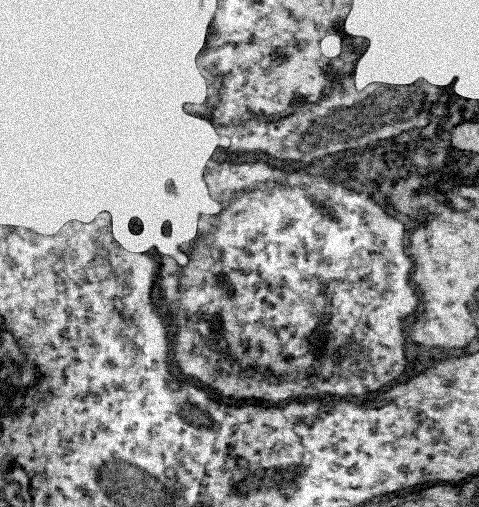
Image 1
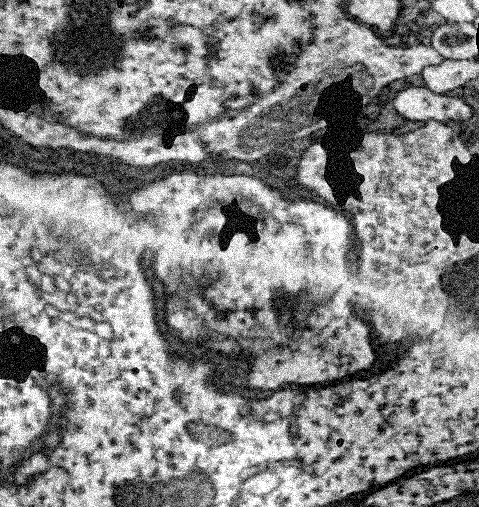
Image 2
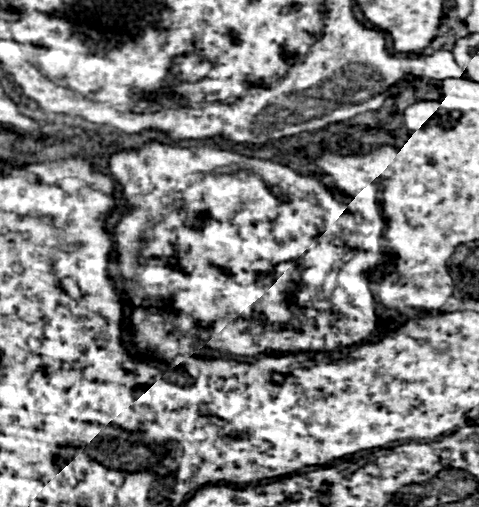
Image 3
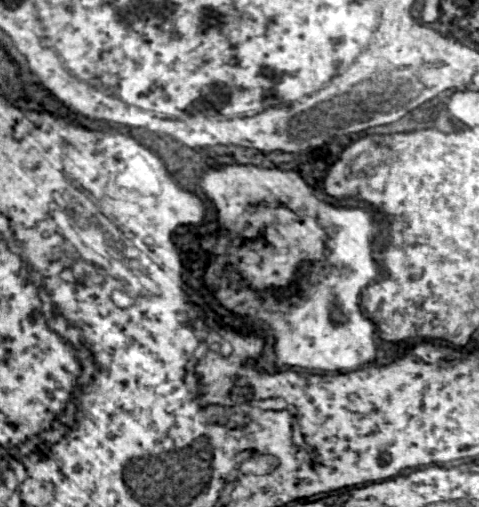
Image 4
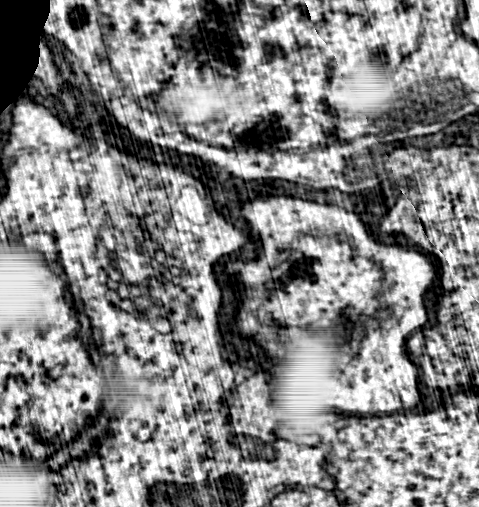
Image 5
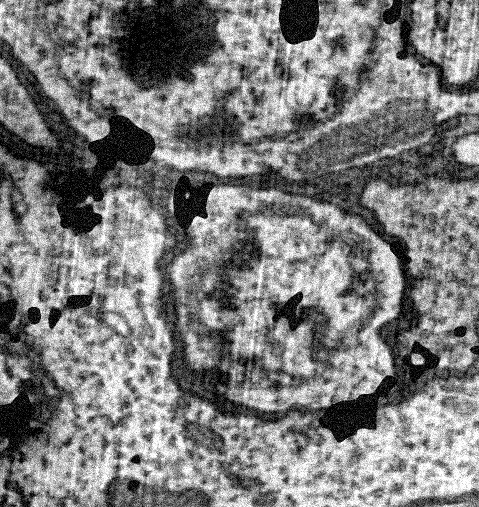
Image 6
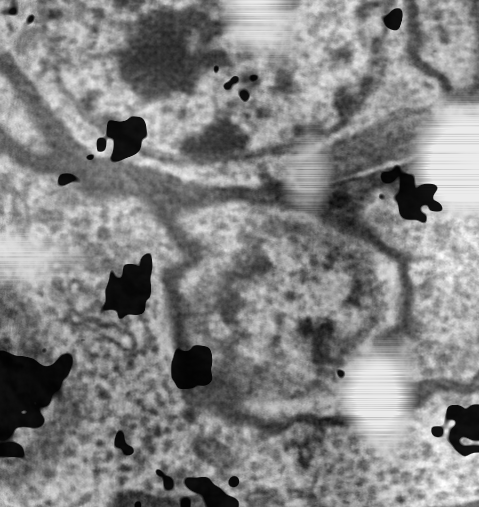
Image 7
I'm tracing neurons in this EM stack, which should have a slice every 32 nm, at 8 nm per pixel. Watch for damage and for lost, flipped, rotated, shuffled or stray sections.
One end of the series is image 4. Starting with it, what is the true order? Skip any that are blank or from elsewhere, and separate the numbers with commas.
4, 5, 2, 7, 6, 3, 1

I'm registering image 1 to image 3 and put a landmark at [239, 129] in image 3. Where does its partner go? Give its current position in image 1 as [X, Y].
[285, 149]

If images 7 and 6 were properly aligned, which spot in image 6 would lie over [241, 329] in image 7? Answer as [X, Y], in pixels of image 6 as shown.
[237, 317]

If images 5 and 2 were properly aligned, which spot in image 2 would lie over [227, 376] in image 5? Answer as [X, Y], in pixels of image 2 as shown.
[178, 369]

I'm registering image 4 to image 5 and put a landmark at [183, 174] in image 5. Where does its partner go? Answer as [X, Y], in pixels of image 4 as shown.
[129, 146]

